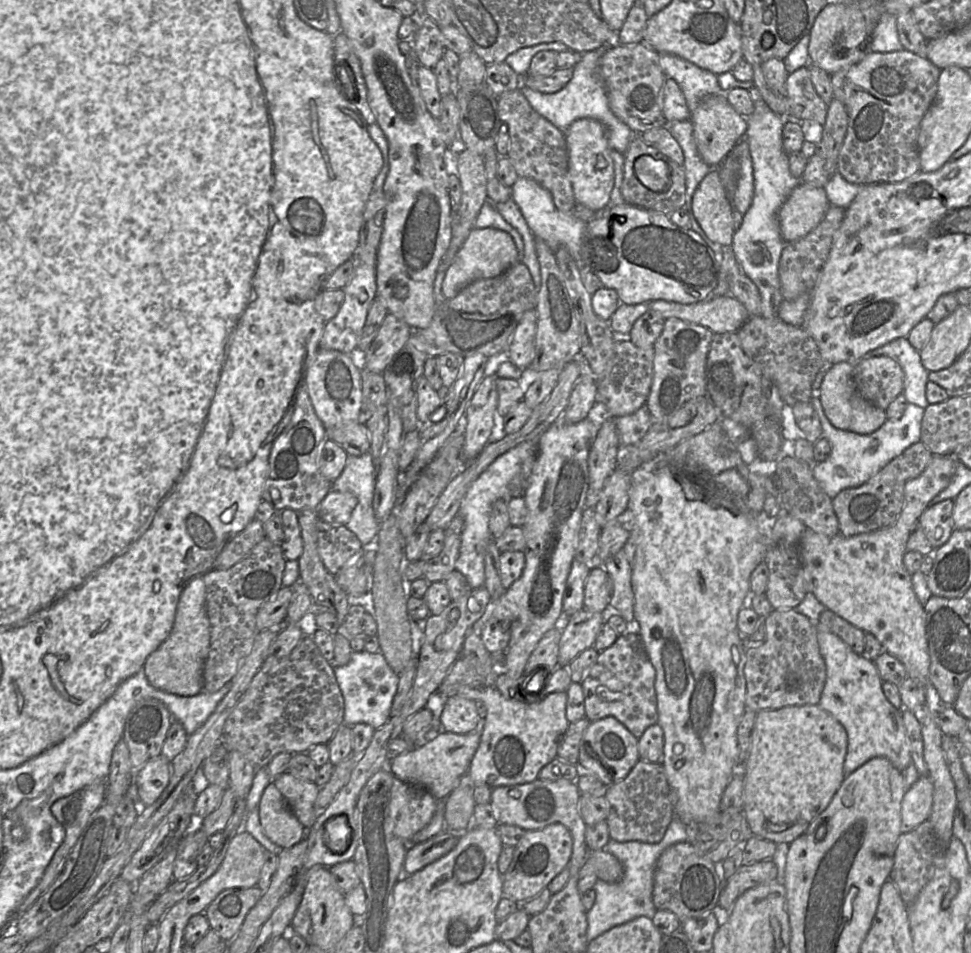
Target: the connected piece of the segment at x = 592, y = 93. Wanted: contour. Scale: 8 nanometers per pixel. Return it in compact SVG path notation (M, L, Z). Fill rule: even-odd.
M604 44L602 45L600 48L598 48L597 50L594 51L589 51L589 52L585 52L581 54L581 58L578 61L578 63L573 67L573 77L572 79L567 83L567 85L562 88L560 91L555 92L555 93L551 93L551 94L546 94L546 93L541 93L538 91L535 91L525 85L520 85L520 91L522 92L522 94L525 96L525 98L528 100L528 102L530 103L531 107L541 116L543 116L545 119L547 119L550 123L552 123L554 126L556 126L559 130L561 130L562 132L565 132L565 130L576 120L578 119L582 119L582 118L590 118L590 119L594 119L597 120L599 122L601 122L607 129L608 131L608 141L609 141L609 146L611 150L616 150L618 152L620 152L621 154L624 154L629 146L630 141L632 140L632 138L635 135L640 135L640 134L635 134L625 123L623 123L622 121L620 121L610 110L609 108L609 102L608 102L608 96L607 96L607 92L606 92L606 88L604 85L604 82L599 74L599 61L600 58L602 57L602 55L612 47L609 47L609 44Z

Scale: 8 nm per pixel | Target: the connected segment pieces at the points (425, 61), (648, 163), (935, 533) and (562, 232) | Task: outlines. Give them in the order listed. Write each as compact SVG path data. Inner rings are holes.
M423 17L413 36L413 49L421 66L433 69L443 57L445 47L438 25L429 17Z
M642 155L635 160L635 174L639 181L653 192L665 192L671 185L669 165L651 156Z
M946 499L928 506L920 516L918 526L922 528L934 549L944 545L952 535L954 500Z
M519 177L511 187L511 199L519 207L527 225L531 229L535 237L542 239L554 252L560 247L565 247L570 255L574 258L583 284L590 295L594 294L603 285L600 279L589 271L581 271L583 269L583 260L581 258L581 242L586 222L577 218L573 213L564 213L559 211L554 202L551 193L538 184L536 181Z

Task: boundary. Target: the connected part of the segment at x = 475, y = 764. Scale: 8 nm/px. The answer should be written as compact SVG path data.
M472 682L455 687L441 687L436 691L441 704L450 696L460 696L482 701L487 708L480 744L471 761L468 775L475 786L511 786L536 780L540 770L557 757L559 743L567 731L566 692L554 692L541 701L527 703L524 700L507 699L495 686Z

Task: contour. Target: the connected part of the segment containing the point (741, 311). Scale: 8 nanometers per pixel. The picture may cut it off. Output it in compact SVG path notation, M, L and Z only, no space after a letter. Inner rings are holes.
M730 294L693 304L655 300L648 305L664 319L674 317L699 324L713 333L737 332L751 317L744 305Z

